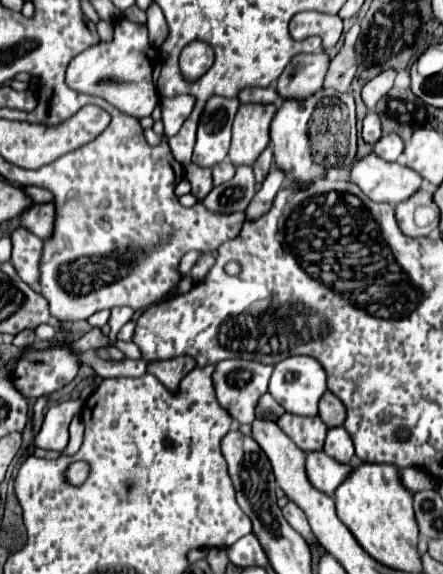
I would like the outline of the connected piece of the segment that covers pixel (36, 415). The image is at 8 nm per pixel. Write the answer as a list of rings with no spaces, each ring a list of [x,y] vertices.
[[[43,396],[43,398],[39,398],[37,402],[35,402],[35,406],[33,406],[33,418],[31,418],[31,422],[33,422],[33,436],[39,432],[39,428],[41,428],[41,420],[43,420],[43,406],[45,406],[45,400],[47,400],[47,396]]]

